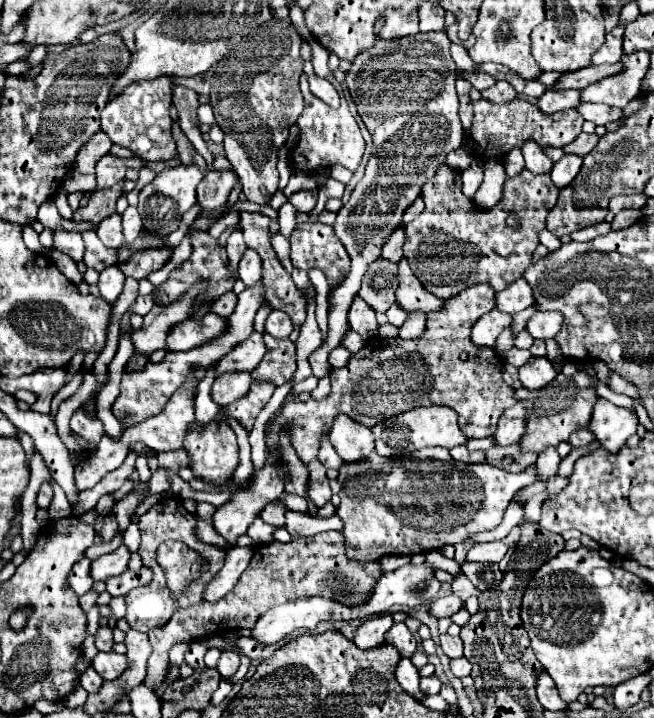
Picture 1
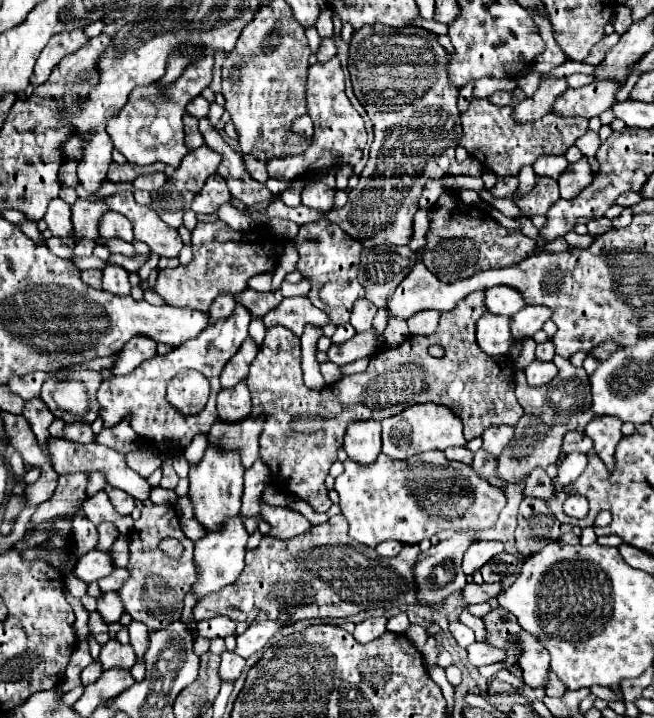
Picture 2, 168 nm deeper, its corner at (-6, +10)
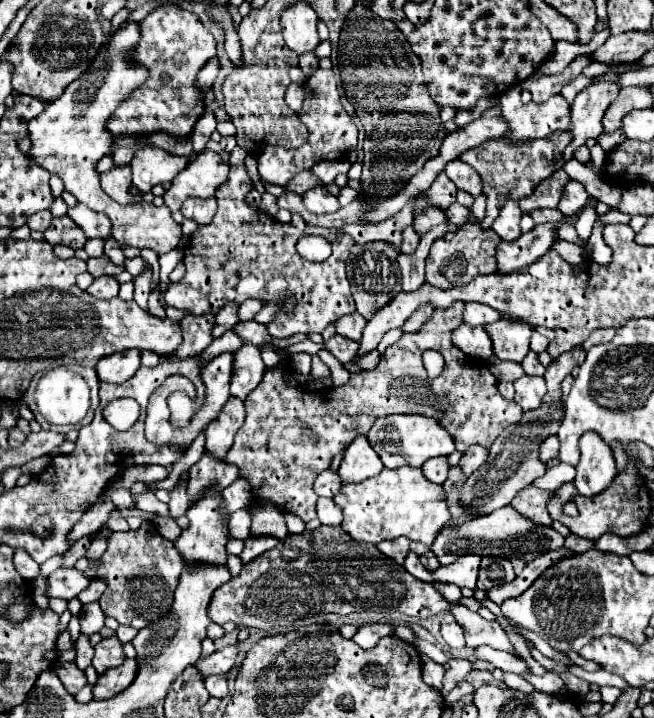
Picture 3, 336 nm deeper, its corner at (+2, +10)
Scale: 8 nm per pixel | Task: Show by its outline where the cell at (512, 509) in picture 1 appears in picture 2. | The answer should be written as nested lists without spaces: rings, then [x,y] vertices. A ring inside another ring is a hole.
[[[535,469],[527,479],[525,479],[525,497],[539,497],[539,499],[549,499],[553,497],[553,479],[543,471]]]

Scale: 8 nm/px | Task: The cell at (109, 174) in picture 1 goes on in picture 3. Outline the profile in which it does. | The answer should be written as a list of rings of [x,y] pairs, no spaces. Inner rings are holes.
[[[129,165],[125,167],[113,167],[107,173],[101,173],[101,187],[103,191],[113,197],[117,203],[135,203],[135,199],[127,193],[131,185],[131,177],[129,177]]]

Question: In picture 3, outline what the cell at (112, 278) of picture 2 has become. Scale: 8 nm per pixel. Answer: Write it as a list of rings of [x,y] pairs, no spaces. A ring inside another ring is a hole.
[[[101,275],[97,277],[91,287],[87,289],[89,295],[97,297],[97,299],[111,299],[111,297],[117,297],[119,293],[119,281],[115,277],[109,277],[109,275]]]

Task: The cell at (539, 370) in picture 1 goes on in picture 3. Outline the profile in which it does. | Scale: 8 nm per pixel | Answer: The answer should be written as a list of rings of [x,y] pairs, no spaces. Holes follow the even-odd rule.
[[[523,375],[521,379],[515,381],[515,401],[527,411],[527,409],[537,409],[543,401],[543,395],[547,393],[547,385],[543,377],[533,377],[533,375]]]

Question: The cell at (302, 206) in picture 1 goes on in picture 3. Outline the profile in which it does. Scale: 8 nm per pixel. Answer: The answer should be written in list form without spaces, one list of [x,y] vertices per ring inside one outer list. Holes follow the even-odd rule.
[[[313,187],[309,191],[305,191],[301,195],[305,207],[315,213],[315,215],[321,215],[321,213],[335,213],[339,209],[339,201],[335,195],[331,195],[325,187]]]

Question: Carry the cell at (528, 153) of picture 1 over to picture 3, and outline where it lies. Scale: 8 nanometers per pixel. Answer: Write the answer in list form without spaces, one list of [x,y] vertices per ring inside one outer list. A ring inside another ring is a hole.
[[[559,169],[555,171],[551,177],[547,177],[545,181],[541,181],[531,195],[523,197],[519,201],[519,207],[523,213],[529,213],[531,209],[537,209],[537,207],[549,207],[549,209],[555,209],[557,207],[557,201],[561,197],[561,189],[565,187],[565,181],[569,181],[569,175]]]

